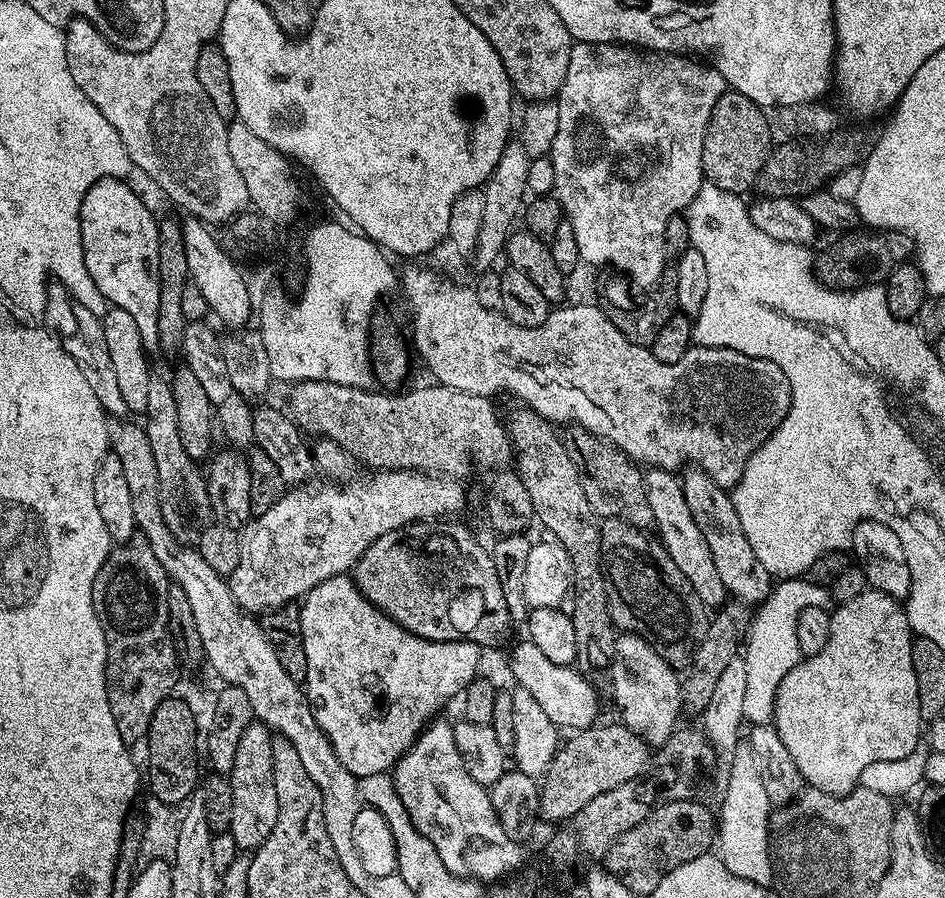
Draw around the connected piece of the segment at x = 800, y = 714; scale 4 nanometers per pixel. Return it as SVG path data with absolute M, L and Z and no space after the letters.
M866 590L862 594L858 594L858 598L843 601L839 607L837 612L831 613L830 638L826 642L826 646L822 646L822 650L818 650L818 654L803 657L800 663L794 666L794 670L790 670L790 674L786 674L782 678L782 684L778 686L776 691L776 705L772 715L772 724L776 728L783 745L790 750L791 757L797 763L803 783L831 796L845 796L846 793L853 792L860 783L863 770L875 760L905 758L915 747L922 744L922 738L920 738L922 717L918 706L918 678L914 678L914 662L912 661L914 633L908 621L905 605L901 601L895 600L893 596L886 595L885 592Z

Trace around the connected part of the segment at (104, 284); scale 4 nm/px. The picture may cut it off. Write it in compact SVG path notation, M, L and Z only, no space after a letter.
M109 178L94 182L82 198L80 211L80 241L86 270L94 278L94 286L102 290L109 305L121 308L134 318L142 334L144 349L149 354L160 352L158 336L158 246L160 225L152 217L144 200L123 179Z

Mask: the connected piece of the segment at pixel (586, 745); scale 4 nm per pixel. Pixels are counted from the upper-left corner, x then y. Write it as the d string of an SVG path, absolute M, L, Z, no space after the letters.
M615 722L616 724L597 723L591 728L582 728L571 733L572 736L563 741L556 749L556 757L550 762L547 772L542 777L540 784L540 815L546 821L548 820L564 820L564 822L571 821L574 814L578 814L578 810L582 810L582 806L586 806L586 802L590 802L594 798L598 798L598 794L606 794L606 790L614 790L614 786L622 786L622 782L630 782L634 778L638 778L645 772L650 763L650 746L644 741L637 732L631 732L629 728L622 722Z

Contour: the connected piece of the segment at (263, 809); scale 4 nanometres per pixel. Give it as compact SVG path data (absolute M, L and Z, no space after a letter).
M254 722L246 726L242 742L234 754L234 770L226 778L234 794L234 818L230 832L240 850L255 850L270 838L274 822L278 822L278 793L274 790L274 746L273 733L265 724Z

